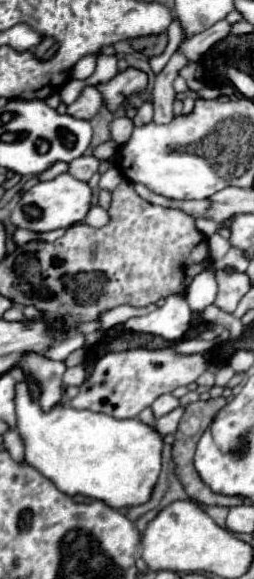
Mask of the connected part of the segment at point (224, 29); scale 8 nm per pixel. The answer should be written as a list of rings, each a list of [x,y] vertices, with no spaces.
[[[222,20],[222,22],[214,24],[212,28],[208,28],[206,32],[200,32],[198,36],[192,36],[190,40],[184,40],[178,50],[184,52],[184,56],[186,56],[190,62],[196,62],[196,60],[200,60],[216,42],[224,40],[226,36],[230,36],[230,32],[232,32],[232,26],[230,26],[226,20]]]

